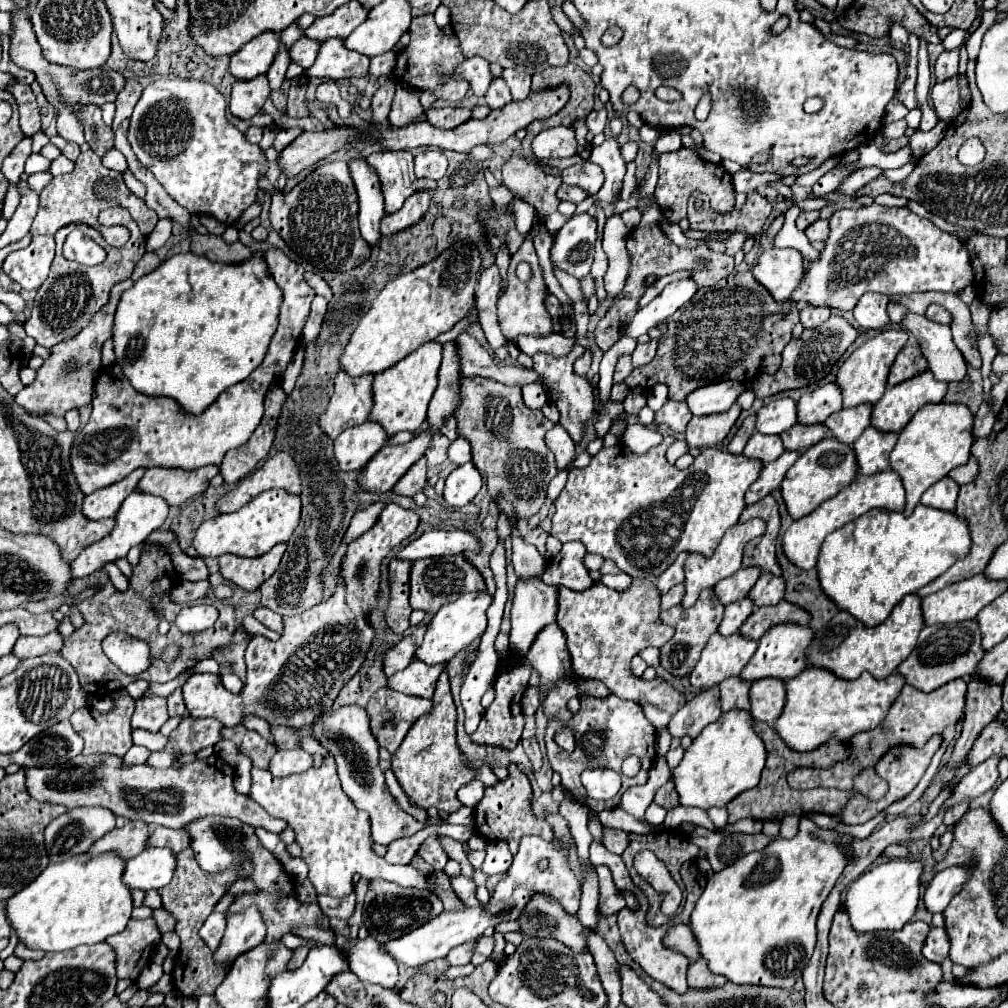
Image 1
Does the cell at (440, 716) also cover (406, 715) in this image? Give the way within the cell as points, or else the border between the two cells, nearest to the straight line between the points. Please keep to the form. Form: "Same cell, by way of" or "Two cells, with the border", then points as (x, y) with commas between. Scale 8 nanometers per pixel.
Two cells, with the border (393, 755), (408, 735), (410, 728), (416, 723), (416, 720), (432, 711), (433, 702), (431, 699)

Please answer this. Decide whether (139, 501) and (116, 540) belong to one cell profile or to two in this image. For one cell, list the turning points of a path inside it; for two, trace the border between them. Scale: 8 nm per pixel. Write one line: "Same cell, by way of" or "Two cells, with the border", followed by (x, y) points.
Same cell, by way of (122, 521)

